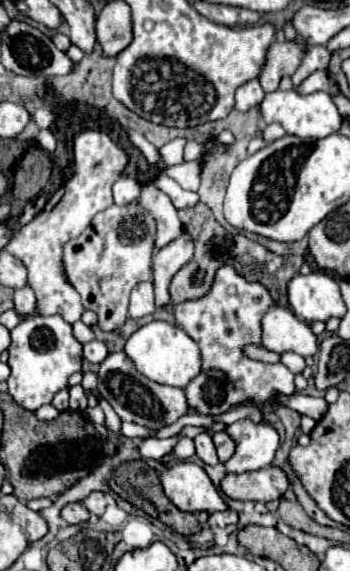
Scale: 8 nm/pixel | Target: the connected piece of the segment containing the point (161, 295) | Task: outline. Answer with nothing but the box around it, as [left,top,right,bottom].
[153,232,193,306]

